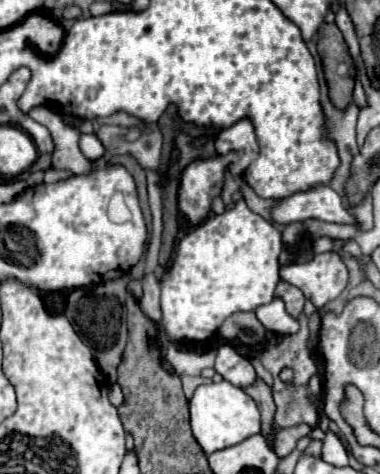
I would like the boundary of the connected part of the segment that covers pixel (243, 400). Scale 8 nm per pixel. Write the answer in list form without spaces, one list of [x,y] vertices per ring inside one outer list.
[[[225,379],[219,383],[207,383],[197,387],[193,399],[189,401],[189,413],[193,435],[207,455],[225,447],[233,447],[247,437],[261,433],[259,409],[255,401],[241,387],[235,387]]]

